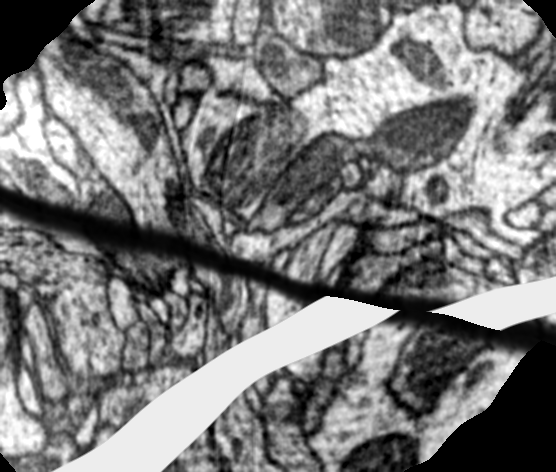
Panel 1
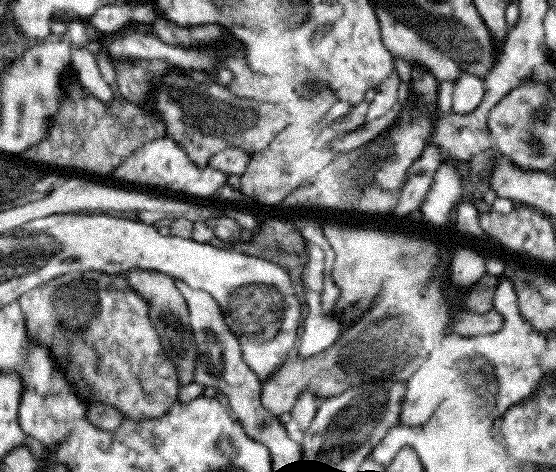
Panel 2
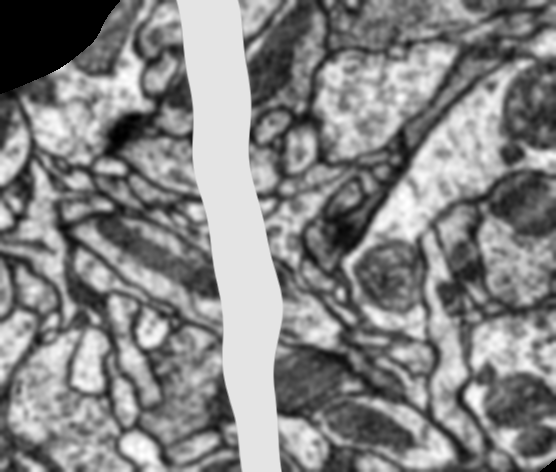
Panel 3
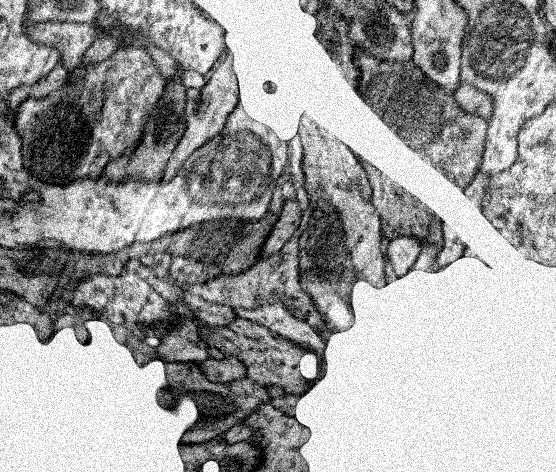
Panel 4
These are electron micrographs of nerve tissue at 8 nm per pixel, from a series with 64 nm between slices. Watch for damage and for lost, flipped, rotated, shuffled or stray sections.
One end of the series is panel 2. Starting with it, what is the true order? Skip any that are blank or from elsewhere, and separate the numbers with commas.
2, 3, 4, 1

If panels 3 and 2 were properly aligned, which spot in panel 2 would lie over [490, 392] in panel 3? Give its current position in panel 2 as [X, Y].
[237, 464]

